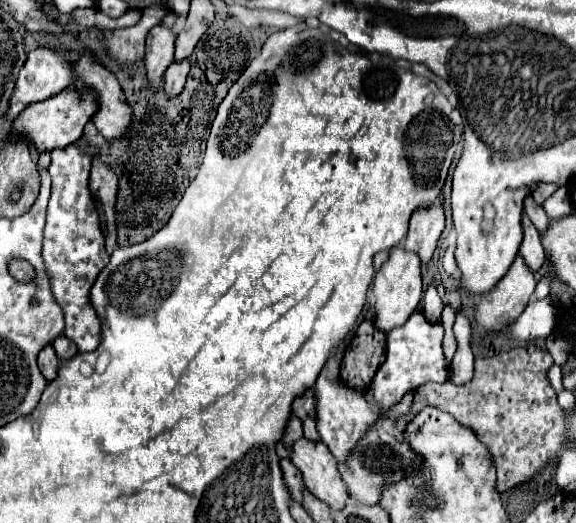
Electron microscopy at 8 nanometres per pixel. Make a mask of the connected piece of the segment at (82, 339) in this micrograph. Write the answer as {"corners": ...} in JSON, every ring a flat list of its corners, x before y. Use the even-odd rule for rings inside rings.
{"corners":[[75,145,51,153,49,175,53,185,43,241,43,259,51,277,51,291,65,313,65,337,71,339,81,353,91,353,101,343,101,319,89,301,89,291,99,271,109,263,99,213,89,191,89,171,91,155]]}

